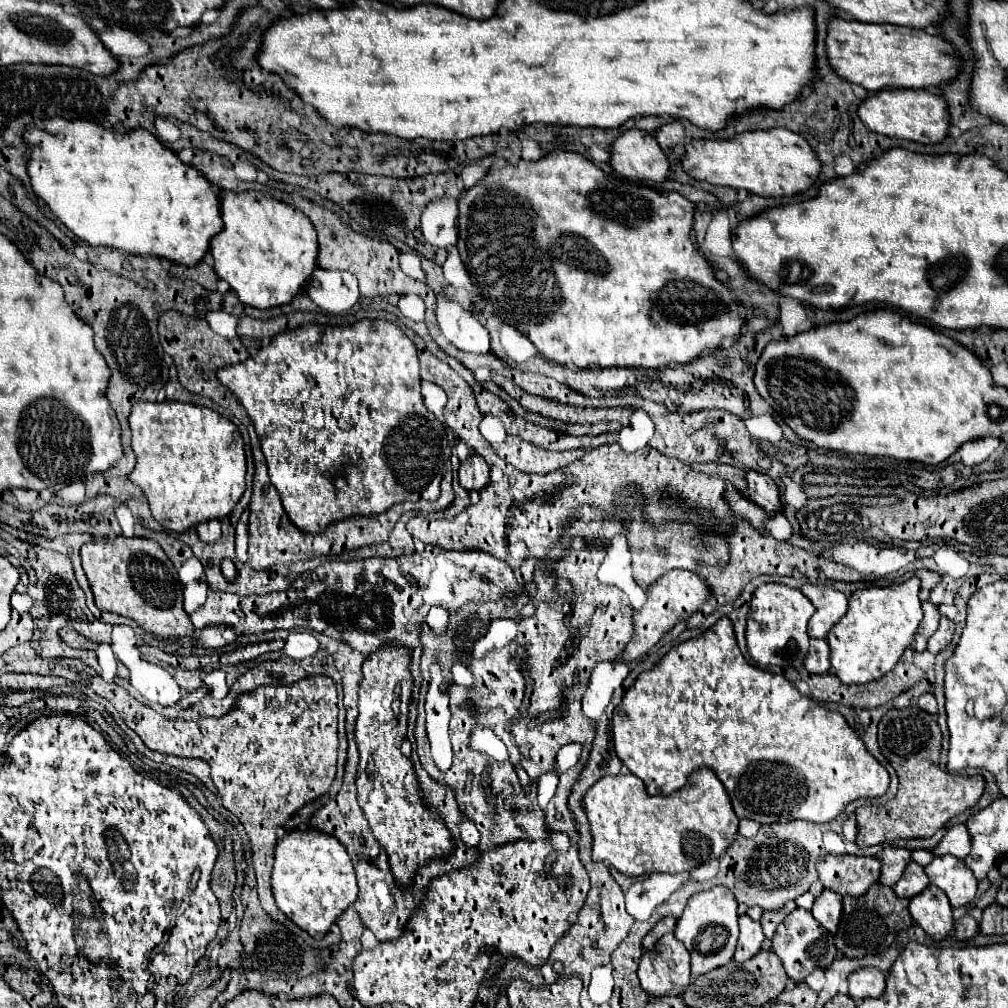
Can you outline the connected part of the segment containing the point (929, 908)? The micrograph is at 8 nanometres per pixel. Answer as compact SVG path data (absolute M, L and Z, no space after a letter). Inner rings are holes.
M927 886L919 896L913 896L909 902L909 912L913 920L929 934L935 942L943 940L953 928L951 904L935 886Z

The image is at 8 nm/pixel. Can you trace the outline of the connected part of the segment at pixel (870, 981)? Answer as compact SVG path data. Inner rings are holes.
M861 968L849 976L849 996L853 1000L879 998L885 992L885 974L877 968Z

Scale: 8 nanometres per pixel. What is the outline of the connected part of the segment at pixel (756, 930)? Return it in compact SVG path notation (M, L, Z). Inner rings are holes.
M747 914L739 918L739 928L741 928L741 934L739 934L739 942L733 958L735 962L743 964L761 950L761 942L765 940L765 936L761 932L761 924L751 920Z

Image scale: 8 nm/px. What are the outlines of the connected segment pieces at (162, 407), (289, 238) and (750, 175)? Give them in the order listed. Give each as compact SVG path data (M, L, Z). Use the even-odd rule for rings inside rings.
M141 402L133 404L133 412L129 416L133 450L137 456L137 466L129 474L129 480L137 484L149 500L153 518L167 530L185 532L191 526L197 526L205 520L225 518L241 494L245 492L245 444L237 430L237 426L221 416L219 412L195 406L187 402Z
M223 192L221 216L225 230L211 240L213 268L219 278L231 284L231 290L243 304L267 310L289 304L305 290L307 280L317 268L317 230L309 218L263 192Z
M773 128L737 134L731 140L691 140L683 158L683 168L689 176L709 184L743 188L751 194L783 198L805 192L821 174L821 162L815 150L799 134Z

